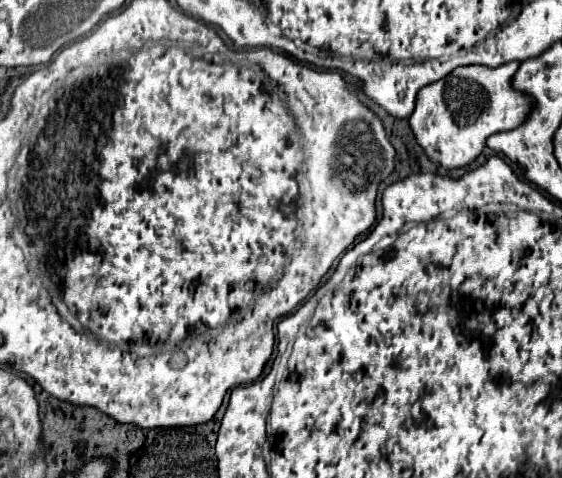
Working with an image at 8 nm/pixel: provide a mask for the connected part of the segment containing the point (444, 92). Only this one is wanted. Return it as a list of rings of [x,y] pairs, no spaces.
[[[518,61],[500,67],[462,65],[440,81],[418,91],[416,109],[408,121],[416,141],[424,147],[428,157],[440,165],[440,169],[446,171],[468,165],[482,153],[490,135],[516,129],[526,119],[532,105],[528,105],[528,99],[522,93],[510,87],[518,65]]]

